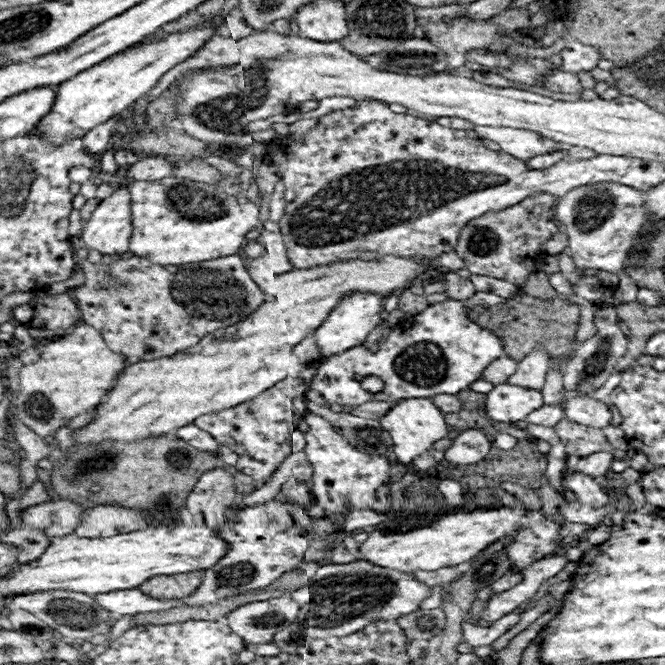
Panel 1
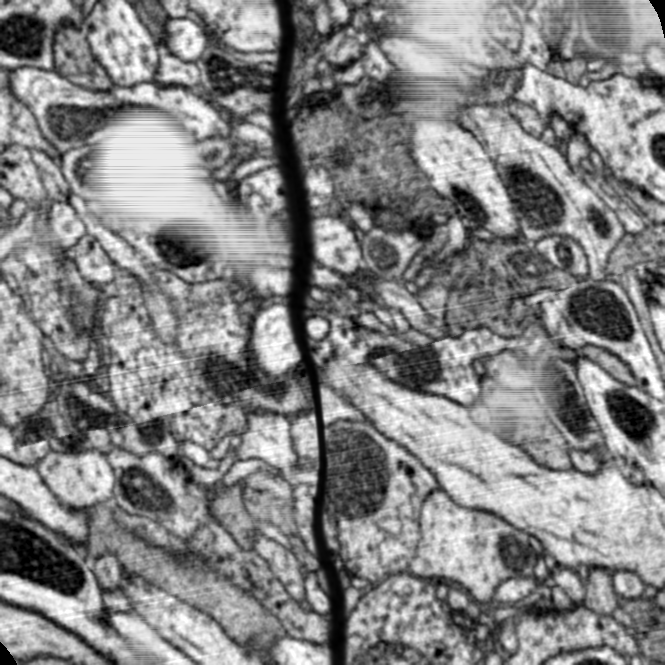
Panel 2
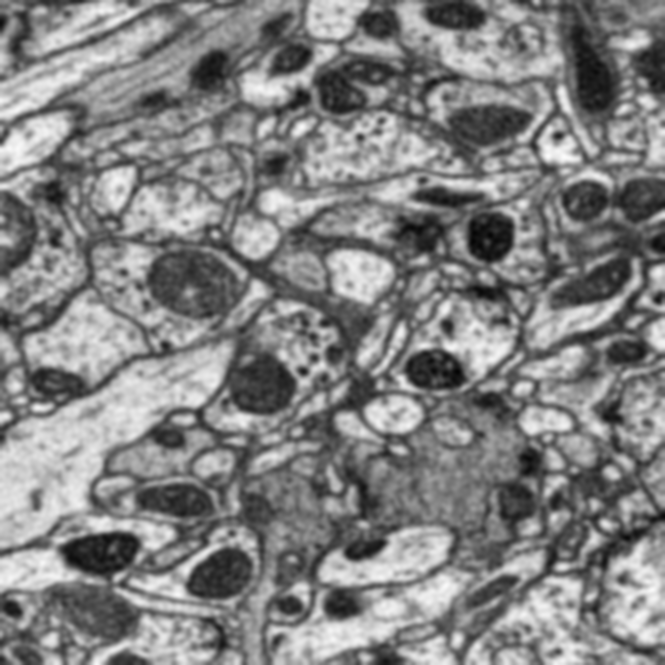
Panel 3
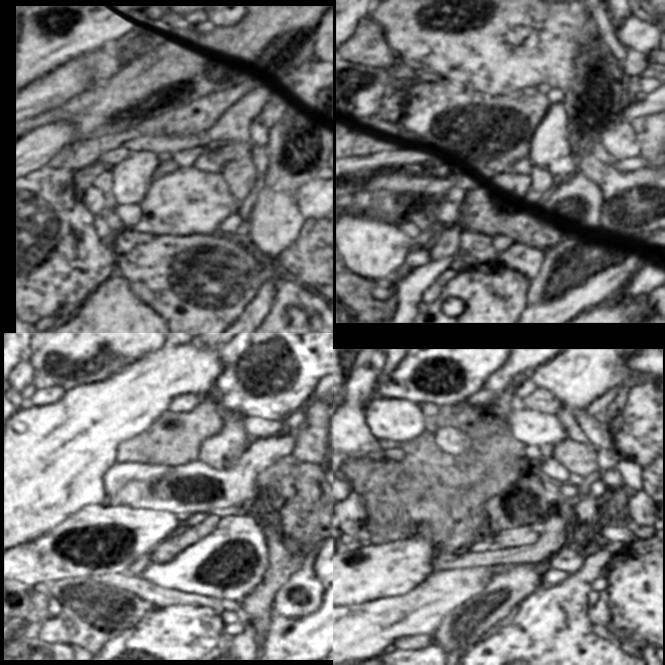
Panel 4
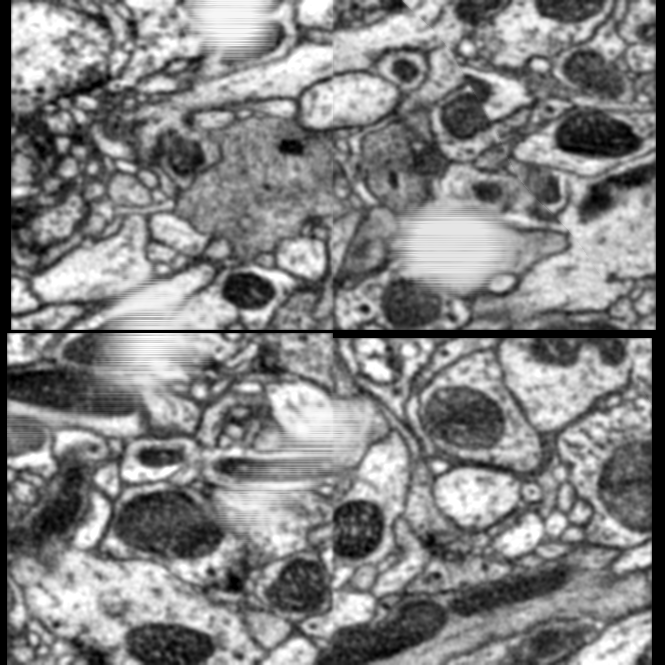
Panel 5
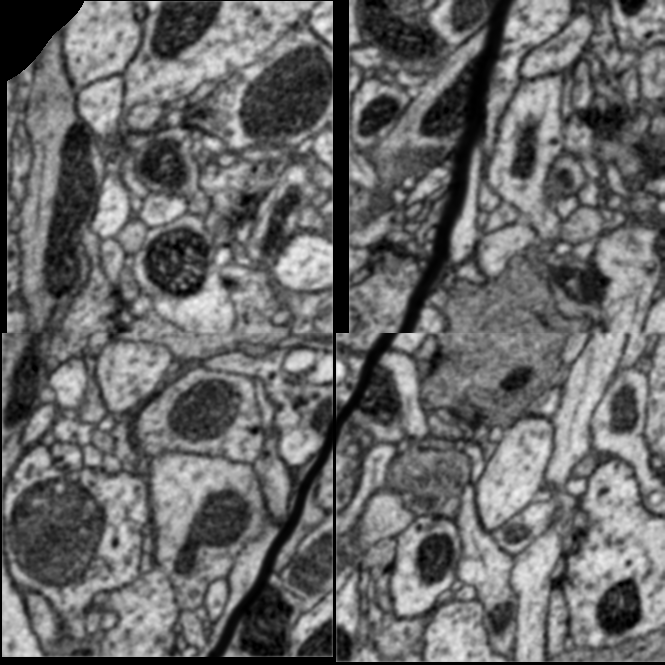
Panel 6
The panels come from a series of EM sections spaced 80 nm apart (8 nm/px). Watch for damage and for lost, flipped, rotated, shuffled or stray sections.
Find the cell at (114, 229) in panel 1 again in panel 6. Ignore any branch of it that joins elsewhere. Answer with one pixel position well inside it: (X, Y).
(70, 379)

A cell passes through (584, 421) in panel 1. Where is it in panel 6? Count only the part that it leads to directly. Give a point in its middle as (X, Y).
(496, 250)

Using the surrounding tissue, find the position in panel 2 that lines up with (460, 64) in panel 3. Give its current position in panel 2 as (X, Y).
(34, 350)

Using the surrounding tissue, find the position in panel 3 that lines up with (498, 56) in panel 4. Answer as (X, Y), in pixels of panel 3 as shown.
(502, 54)

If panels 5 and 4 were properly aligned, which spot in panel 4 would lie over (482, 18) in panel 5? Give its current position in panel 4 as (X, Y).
(219, 645)

